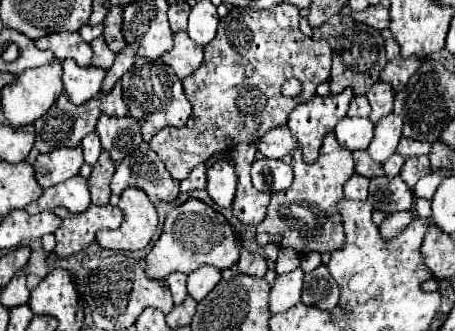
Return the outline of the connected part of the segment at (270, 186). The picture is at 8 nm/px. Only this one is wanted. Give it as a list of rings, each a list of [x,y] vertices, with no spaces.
[[[262,158],[252,164],[252,184],[260,192],[286,190],[292,184],[292,166],[282,160]]]

